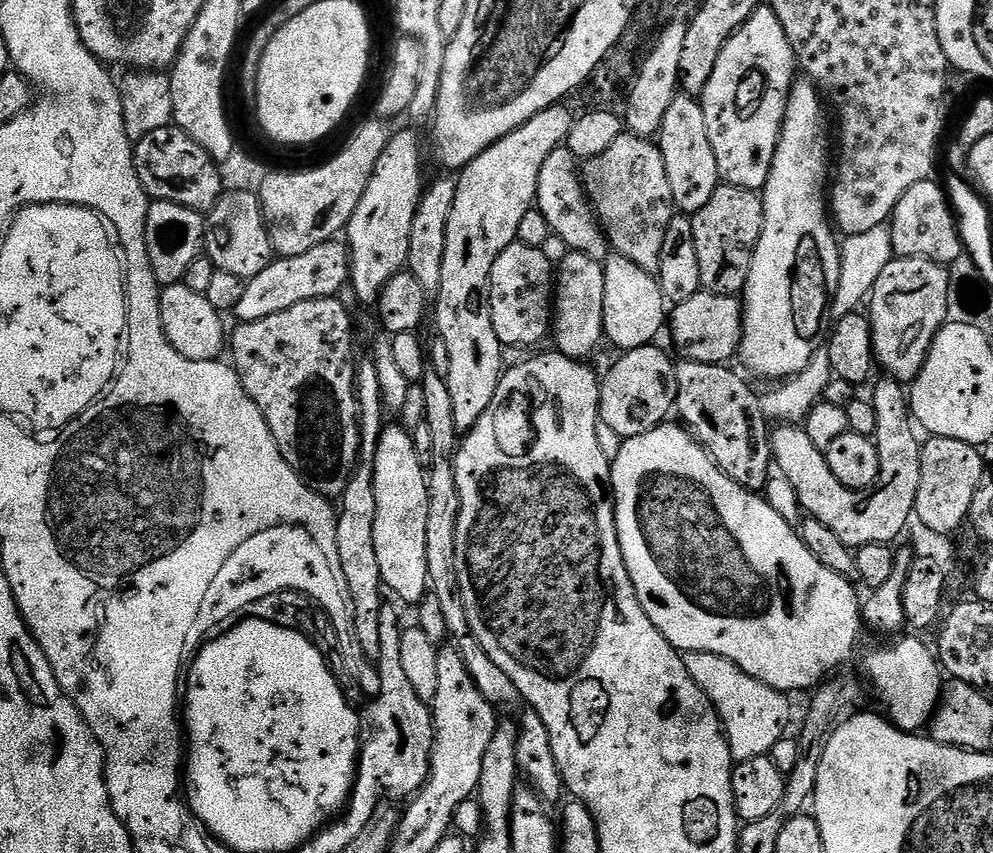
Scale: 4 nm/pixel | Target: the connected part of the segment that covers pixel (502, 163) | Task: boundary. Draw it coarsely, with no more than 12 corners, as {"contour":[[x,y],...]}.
{"contour":[[574,112],[534,114],[459,169],[438,339],[457,433],[505,371],[490,270]]}

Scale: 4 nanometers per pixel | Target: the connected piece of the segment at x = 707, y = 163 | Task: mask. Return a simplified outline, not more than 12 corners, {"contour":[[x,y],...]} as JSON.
{"contour":[[677,94],[658,143],[676,212],[722,181],[697,97]]}

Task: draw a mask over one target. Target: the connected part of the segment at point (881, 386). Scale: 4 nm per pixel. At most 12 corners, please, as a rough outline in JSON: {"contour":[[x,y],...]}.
{"contour":[[901,381],[871,385],[878,478],[847,488],[803,427],[770,432],[801,509],[850,550],[913,519],[920,445]]}

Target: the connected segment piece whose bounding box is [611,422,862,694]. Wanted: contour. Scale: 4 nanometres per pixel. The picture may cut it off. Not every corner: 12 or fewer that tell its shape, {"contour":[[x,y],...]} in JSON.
{"contour":[[676,422],[611,466],[638,602],[785,694],[862,600]]}

